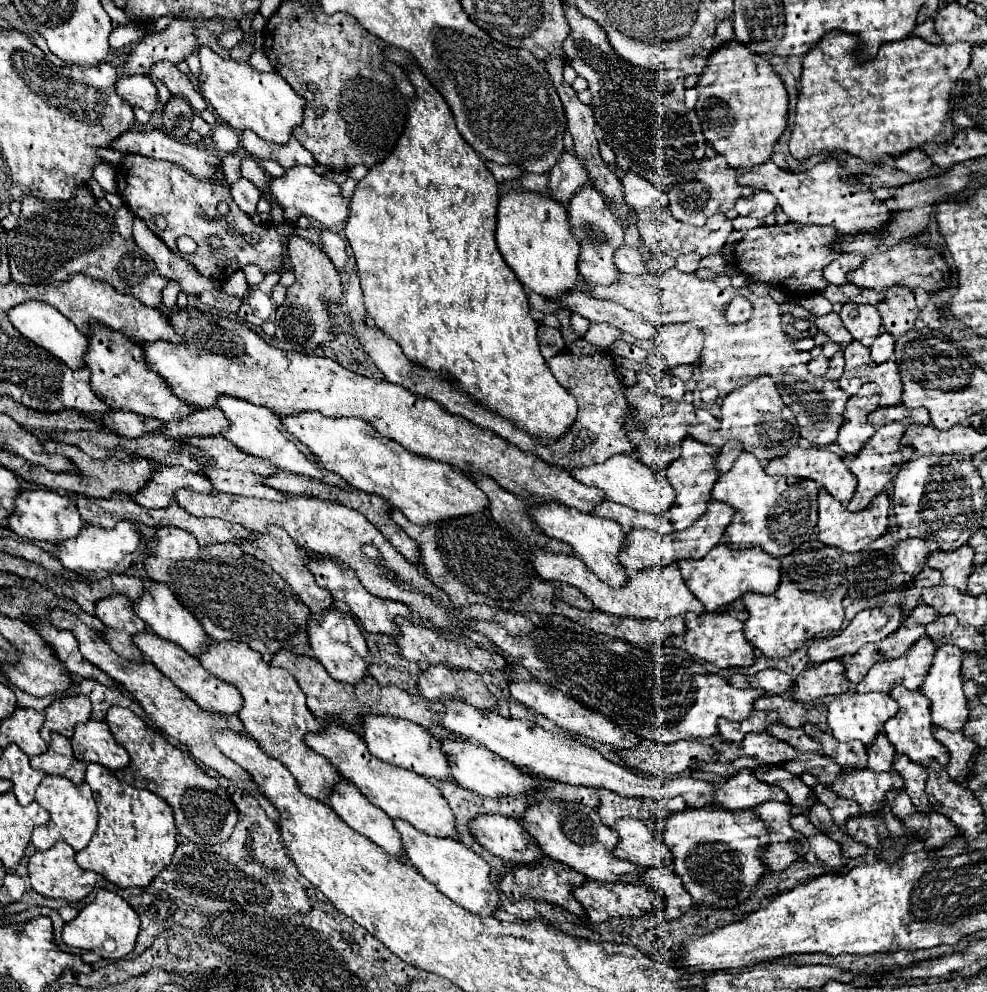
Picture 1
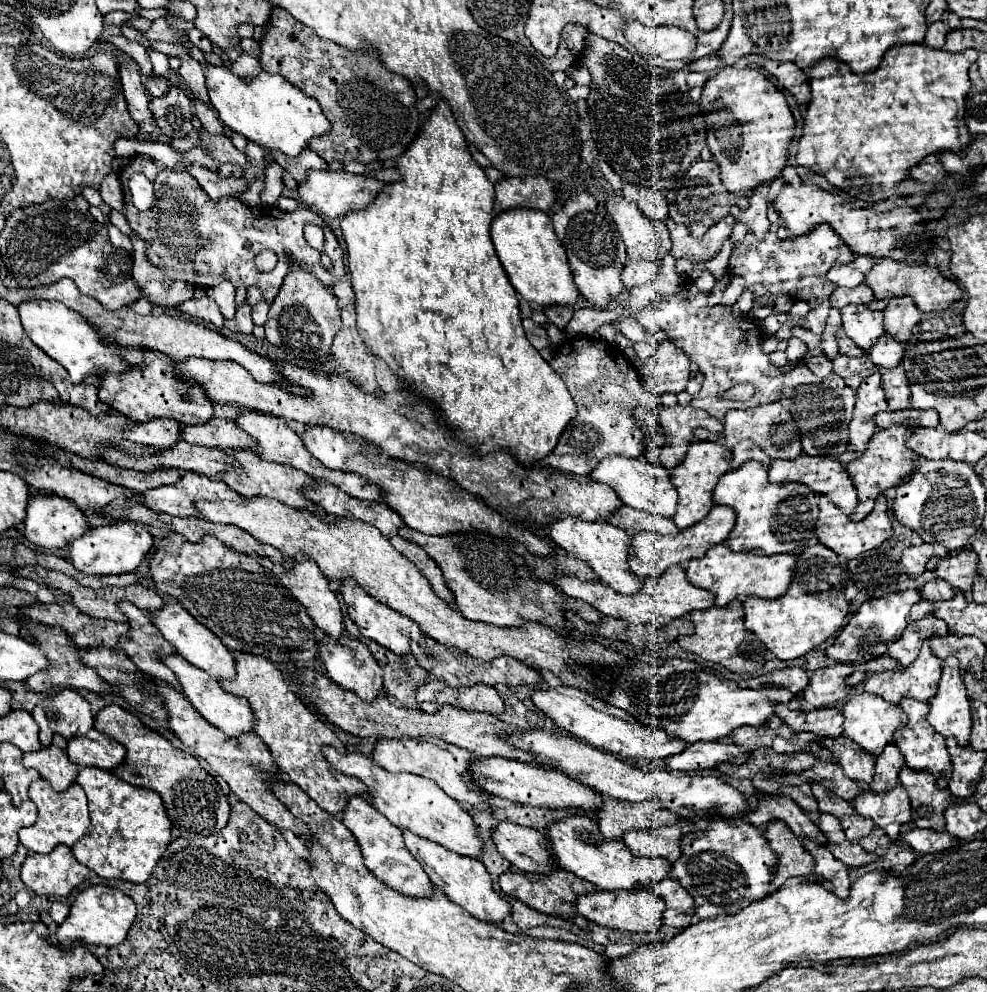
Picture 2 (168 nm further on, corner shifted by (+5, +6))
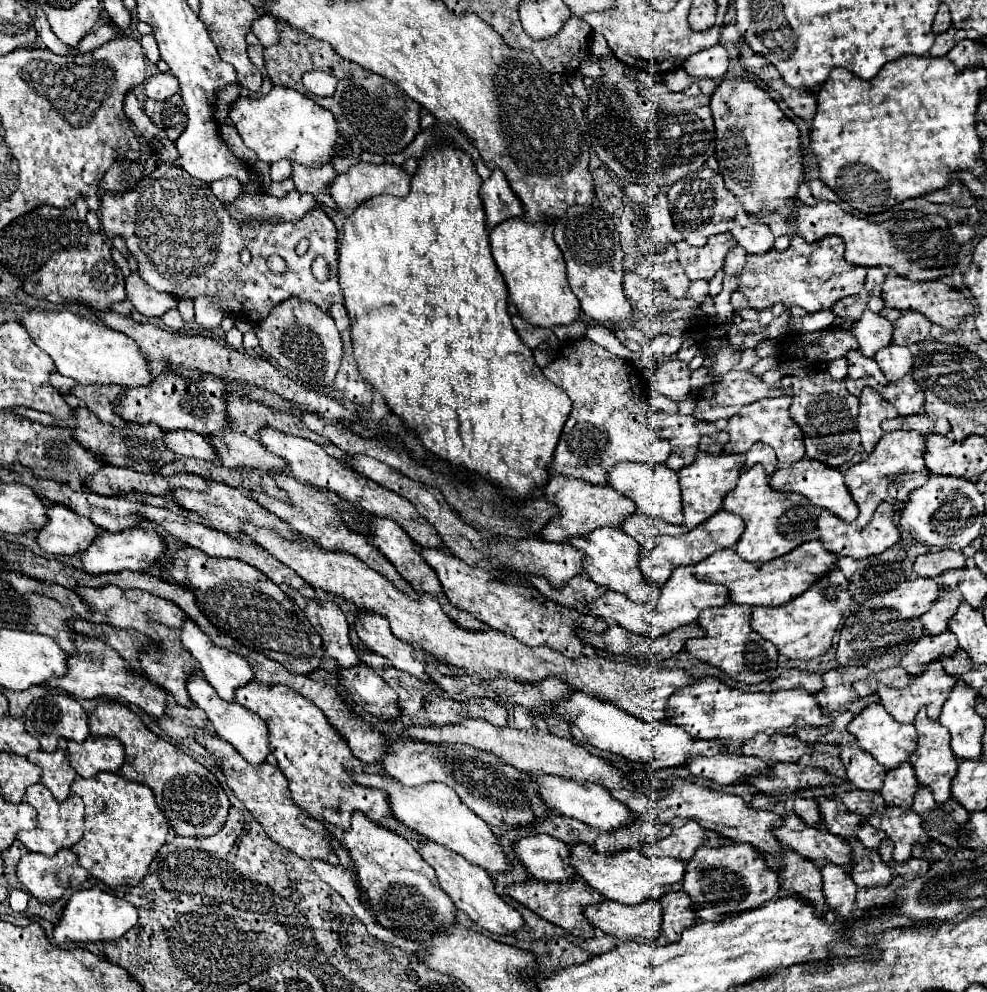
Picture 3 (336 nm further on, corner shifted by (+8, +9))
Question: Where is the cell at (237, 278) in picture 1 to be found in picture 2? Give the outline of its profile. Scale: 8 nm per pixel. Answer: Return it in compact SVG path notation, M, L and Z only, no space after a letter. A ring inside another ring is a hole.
M224 280L222 284L208 288L206 294L208 294L212 300L216 300L216 304L220 306L220 310L222 310L222 314L224 314L226 320L230 320L230 318L236 314L236 302L234 302L236 288L234 288L232 282Z

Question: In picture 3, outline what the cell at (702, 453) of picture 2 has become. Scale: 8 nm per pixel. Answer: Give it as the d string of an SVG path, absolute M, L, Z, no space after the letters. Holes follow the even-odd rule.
M699 453L693 465L683 467L679 471L679 485L681 485L681 493L683 493L683 515L685 515L683 529L685 531L695 529L697 525L707 521L721 509L725 495L735 489L743 467L745 467L743 455L717 455L715 457L715 455Z

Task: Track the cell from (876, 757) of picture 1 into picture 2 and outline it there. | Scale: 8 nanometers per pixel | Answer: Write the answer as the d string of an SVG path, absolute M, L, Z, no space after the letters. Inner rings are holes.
M886 744L876 756L876 774L872 778L872 790L888 790L898 782L898 770L904 766L904 758L894 744Z

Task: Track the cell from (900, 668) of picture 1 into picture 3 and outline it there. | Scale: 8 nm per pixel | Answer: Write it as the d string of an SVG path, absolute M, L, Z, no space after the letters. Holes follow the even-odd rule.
M939 661L929 663L929 669L915 677L905 689L879 687L877 695L887 713L899 723L913 723L921 707L929 711L929 719L937 721L941 707L949 697L949 691L955 687L955 679L943 671Z

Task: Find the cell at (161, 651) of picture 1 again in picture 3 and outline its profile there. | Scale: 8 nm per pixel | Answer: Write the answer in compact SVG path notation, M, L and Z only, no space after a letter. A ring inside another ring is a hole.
M191 675L189 683L187 683L187 691L189 691L189 695L191 695L191 701L207 713L207 717L209 717L209 721L211 721L215 733L217 733L221 739L225 739L227 743L231 743L253 767L259 767L261 763L267 761L271 749L269 749L269 729L267 729L267 725L263 723L263 719L251 715L251 713L249 713L245 707L241 707L239 703L227 703L227 701L219 699L219 695L215 693L215 689L213 689L213 687L205 681L205 677L201 677L201 675Z

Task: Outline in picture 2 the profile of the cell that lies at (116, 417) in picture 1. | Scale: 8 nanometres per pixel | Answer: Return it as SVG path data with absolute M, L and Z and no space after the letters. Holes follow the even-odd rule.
M156 418L150 422L132 422L132 428L126 428L122 434L126 440L132 440L132 442L148 444L154 448L170 448L180 438L180 424L170 418Z

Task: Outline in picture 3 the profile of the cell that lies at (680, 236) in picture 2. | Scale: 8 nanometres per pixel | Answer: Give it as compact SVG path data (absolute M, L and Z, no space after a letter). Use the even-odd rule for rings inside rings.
M721 233L709 237L709 243L705 247L691 247L685 241L677 243L675 247L679 251L679 263L691 281L711 281L717 275L717 271L723 269L725 257L735 245L737 243L731 237L731 233Z

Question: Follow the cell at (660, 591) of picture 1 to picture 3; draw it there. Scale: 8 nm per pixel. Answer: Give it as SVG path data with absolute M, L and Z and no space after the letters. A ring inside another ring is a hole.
M677 567L673 571L671 579L661 587L661 597L655 607L649 607L647 603L637 605L621 593L607 591L601 599L595 601L595 607L591 609L591 613L597 617L603 617L603 619L613 619L617 625L629 629L631 633L645 635L645 637L661 637L681 625L689 625L689 623L697 621L699 611L703 611L707 607L721 607L727 601L729 601L729 589L725 585L703 583L693 575L691 567Z

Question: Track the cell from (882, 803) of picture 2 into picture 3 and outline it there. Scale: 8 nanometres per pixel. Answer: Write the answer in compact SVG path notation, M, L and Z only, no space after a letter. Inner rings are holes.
M887 807L883 815L871 815L869 825L885 831L885 835L895 843L895 861L909 861L913 855L913 845L927 843L929 837L921 827L921 817L915 811L903 811L899 807Z

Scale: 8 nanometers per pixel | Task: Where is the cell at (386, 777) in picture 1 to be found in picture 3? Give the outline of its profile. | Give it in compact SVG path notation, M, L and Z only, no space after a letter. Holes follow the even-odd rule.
M353 773L353 779L363 787L383 789L389 795L393 813L407 827L413 827L413 831L425 835L427 839L431 839L455 853L461 853L469 863L479 865L493 875L511 871L511 863L509 863L507 855L503 853L493 829L483 819L479 819L467 805L463 805L461 799L455 795L455 791L451 791L451 787L447 787L443 783L407 787L407 785L391 779L389 775L381 777L381 775L369 775L369 773Z

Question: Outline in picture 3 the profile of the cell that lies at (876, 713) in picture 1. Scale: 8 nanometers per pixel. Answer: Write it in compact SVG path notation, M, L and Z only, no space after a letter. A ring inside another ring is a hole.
M879 703L869 705L861 715L857 715L849 725L849 733L857 739L857 745L861 749L865 749L867 753L871 753L883 767L887 767L887 771L891 771L891 769L903 765L905 761L909 761L909 757L917 749L917 731L915 731L915 727L897 723L895 719L891 719L891 715L887 715L885 707L879 705Z

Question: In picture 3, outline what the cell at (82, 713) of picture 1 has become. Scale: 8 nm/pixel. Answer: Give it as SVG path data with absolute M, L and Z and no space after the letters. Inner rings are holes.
M45 695L41 699L35 699L27 705L25 713L23 713L23 721L25 721L25 729L29 735L33 735L35 739L39 739L41 743L41 751L55 751L57 749L57 741L63 739L71 739L77 743L83 743L89 737L89 725L87 725L87 713L85 709L69 695Z

